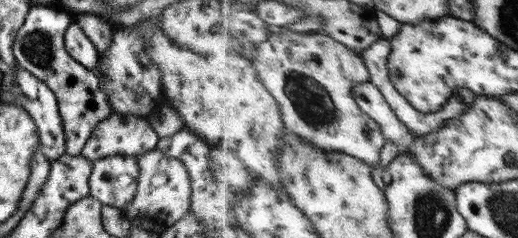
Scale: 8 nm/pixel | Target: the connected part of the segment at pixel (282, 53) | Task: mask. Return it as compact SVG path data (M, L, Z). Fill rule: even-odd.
M288 29L280 32L271 34L270 39L262 43L253 61L263 84L277 97L287 129L321 149L345 152L367 162L375 170L380 169L383 148L389 141L385 138L381 124L365 112L355 96L356 87L361 82L371 81L371 71L363 56L322 31L309 34Z

